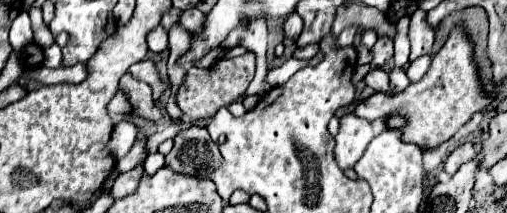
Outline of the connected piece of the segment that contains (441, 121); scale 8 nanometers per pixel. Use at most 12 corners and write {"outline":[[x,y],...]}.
{"outline":[[455,27],[421,81],[355,107],[405,115],[405,141],[431,149],[491,105],[471,41]]}

